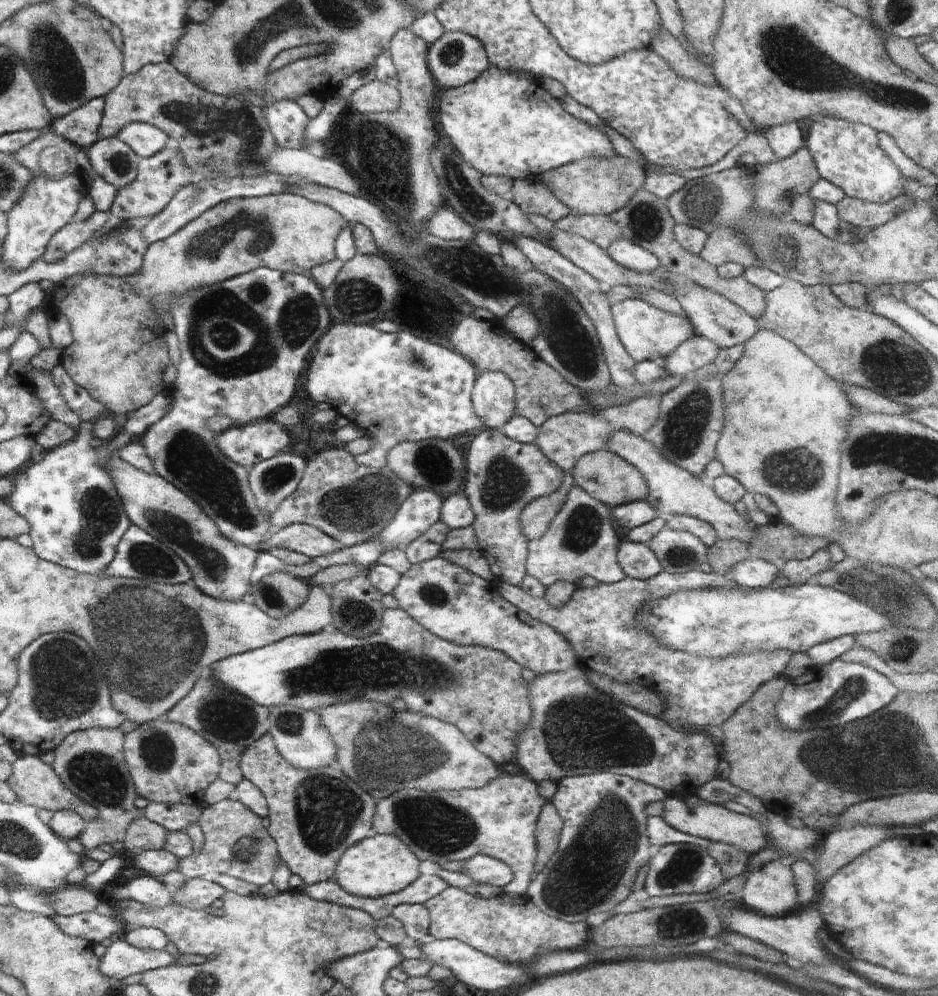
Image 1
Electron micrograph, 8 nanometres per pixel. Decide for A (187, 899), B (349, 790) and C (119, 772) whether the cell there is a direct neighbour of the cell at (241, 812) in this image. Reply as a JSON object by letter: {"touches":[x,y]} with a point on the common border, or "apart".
{"A":{"touches":[195,877]},"B":{"touches":[273,842]},"C":"apart"}

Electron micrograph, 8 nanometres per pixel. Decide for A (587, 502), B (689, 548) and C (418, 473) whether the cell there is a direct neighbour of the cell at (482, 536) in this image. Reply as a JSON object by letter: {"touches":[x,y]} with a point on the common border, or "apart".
{"A":{"touches":[525,558]},"B":{"touches":[508,583]},"C":{"touches":[465,475]}}

